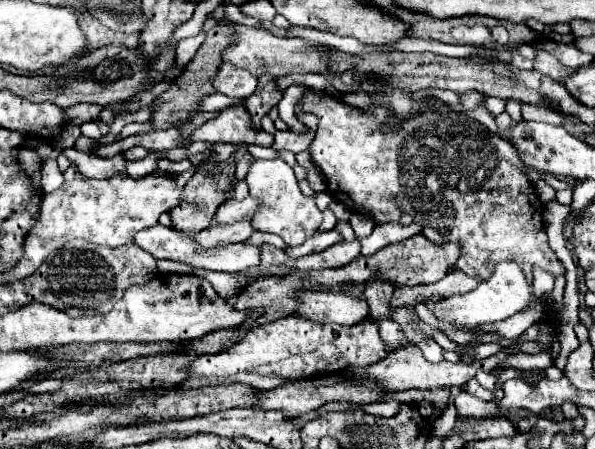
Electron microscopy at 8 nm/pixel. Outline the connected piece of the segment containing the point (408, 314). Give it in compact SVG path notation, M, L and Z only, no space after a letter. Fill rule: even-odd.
M398 308L398 310L392 310L392 320L394 320L398 326L404 326L404 324L414 324L414 314L416 314L416 310Z

